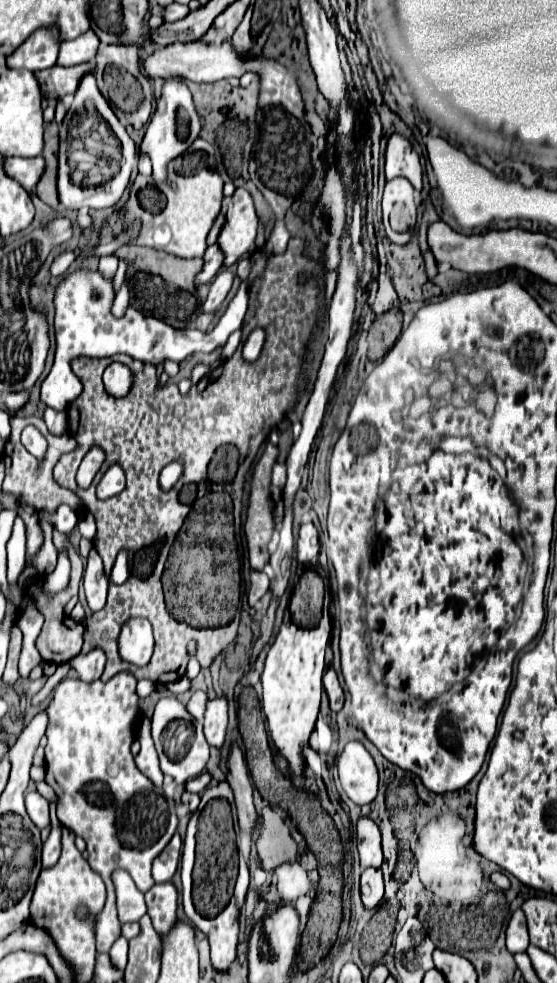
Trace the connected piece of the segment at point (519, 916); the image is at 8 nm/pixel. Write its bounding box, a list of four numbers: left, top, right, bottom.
[505,910,529,954]

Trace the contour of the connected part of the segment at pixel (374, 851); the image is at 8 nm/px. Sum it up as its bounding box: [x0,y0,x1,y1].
[357,816,383,868]

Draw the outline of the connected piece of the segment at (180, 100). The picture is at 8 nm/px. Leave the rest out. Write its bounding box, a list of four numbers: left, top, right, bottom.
[141,78,199,182]

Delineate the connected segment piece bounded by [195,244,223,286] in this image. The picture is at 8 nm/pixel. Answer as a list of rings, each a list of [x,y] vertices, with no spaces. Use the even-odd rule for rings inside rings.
[[[213,244],[203,254],[203,268],[195,276],[195,286],[201,286],[201,284],[211,282],[215,278],[215,274],[219,272],[221,266],[223,266],[223,252],[219,252],[219,246]]]

